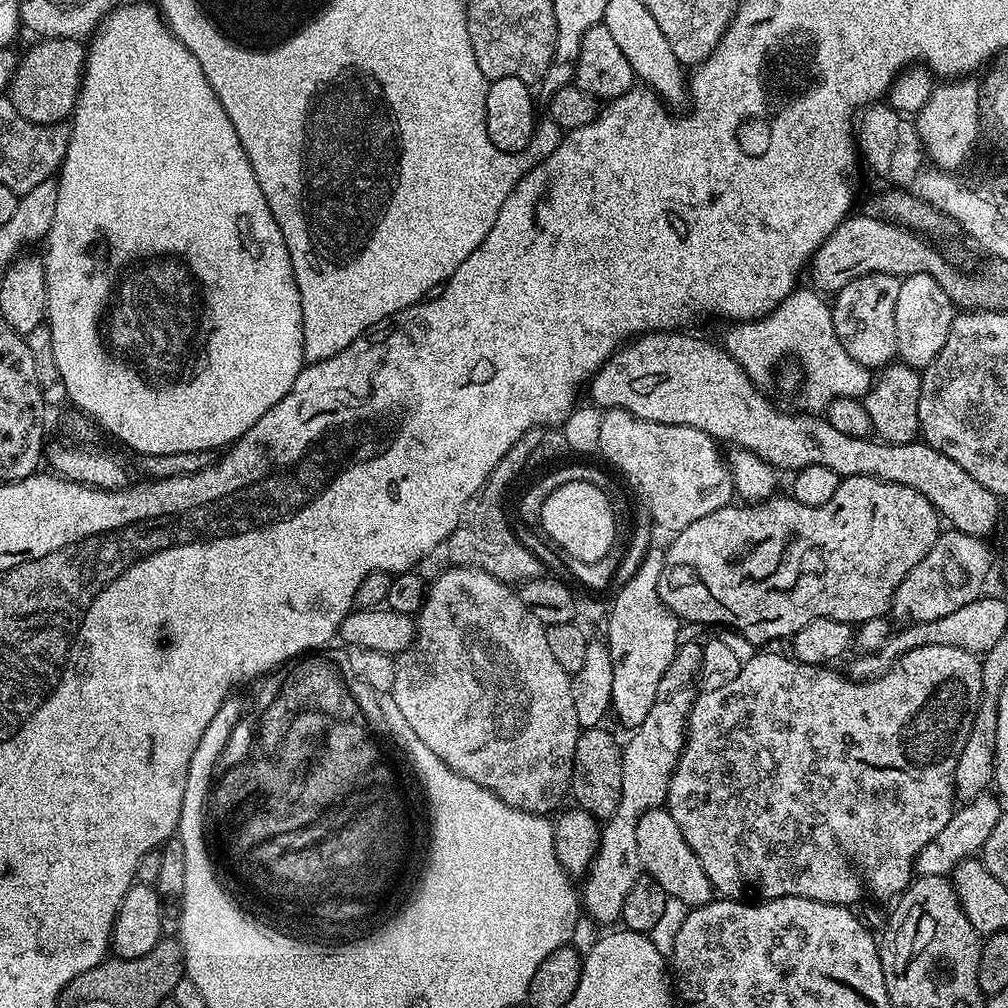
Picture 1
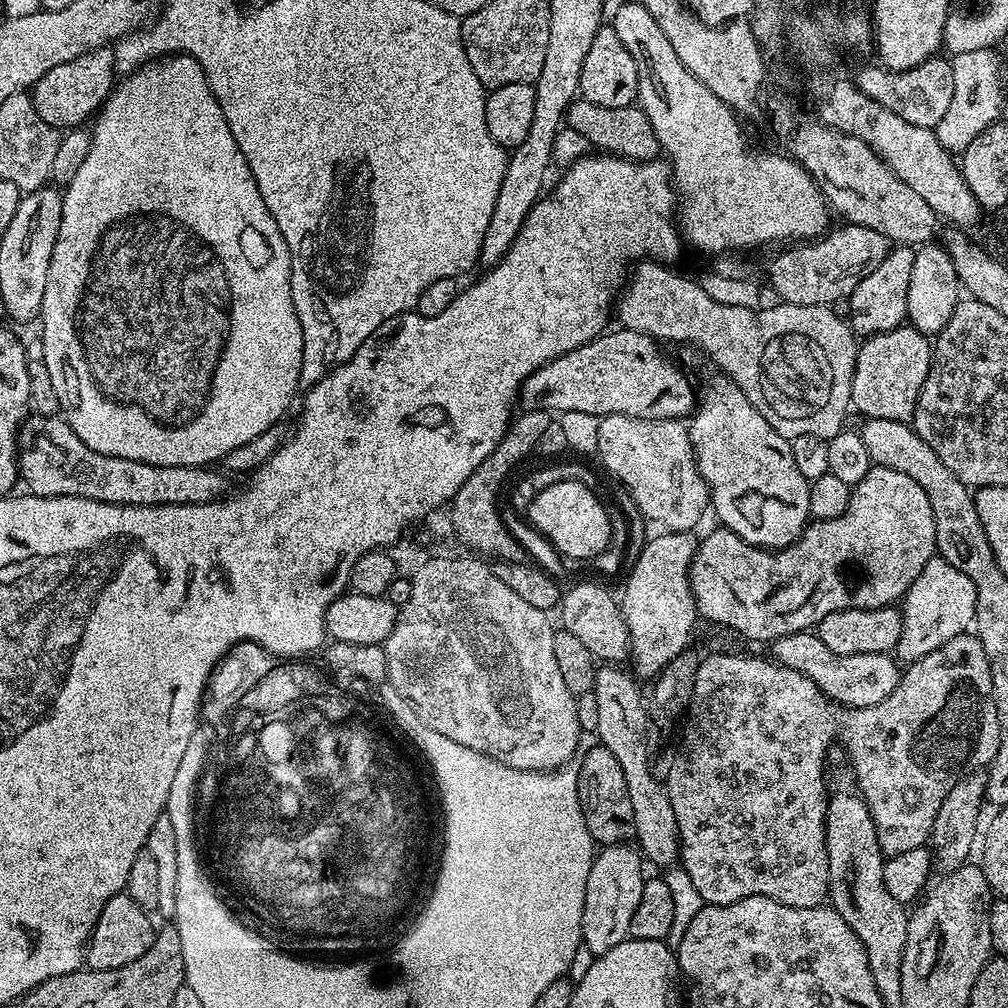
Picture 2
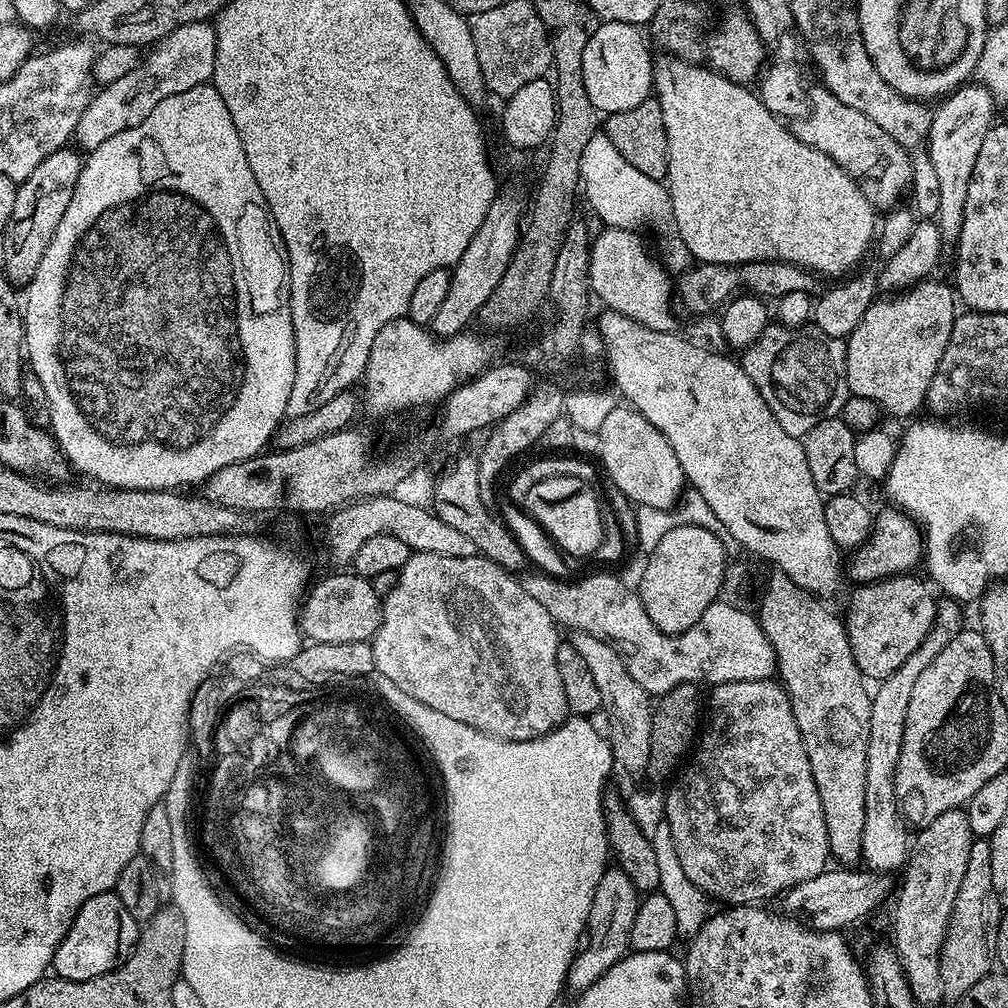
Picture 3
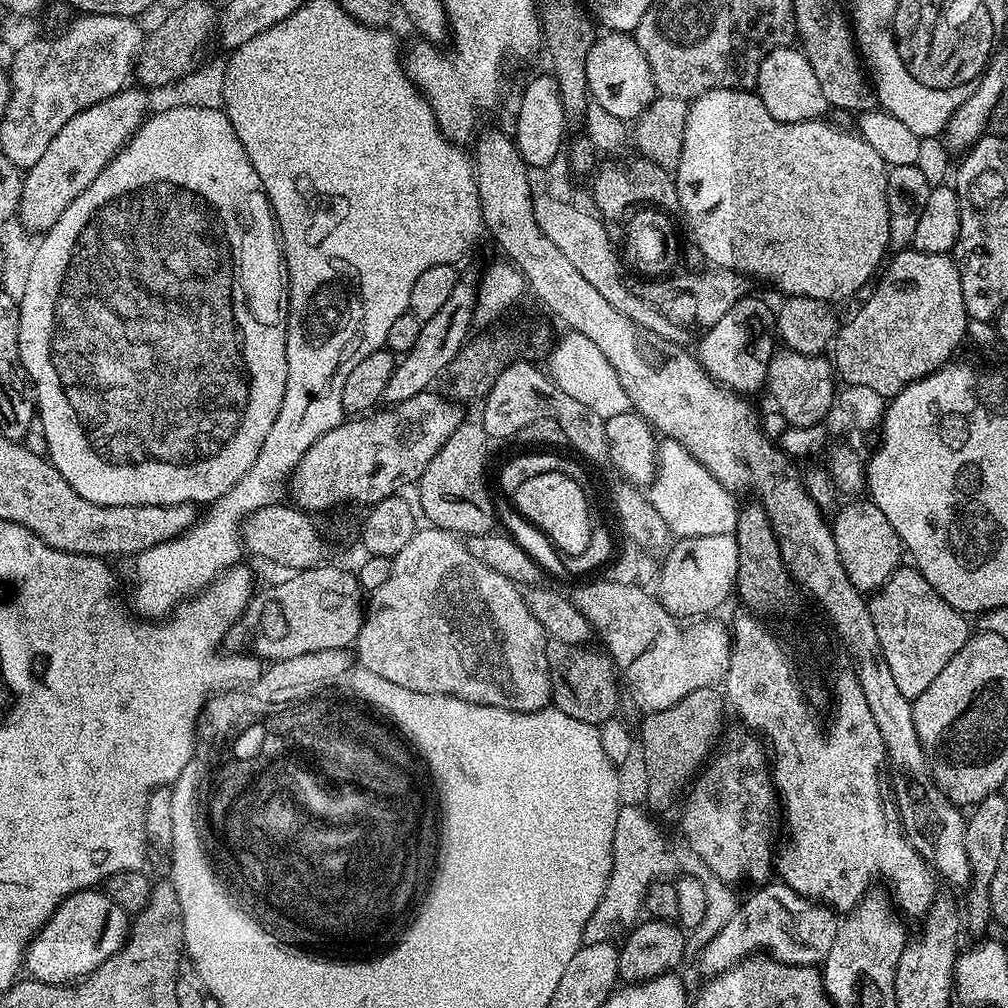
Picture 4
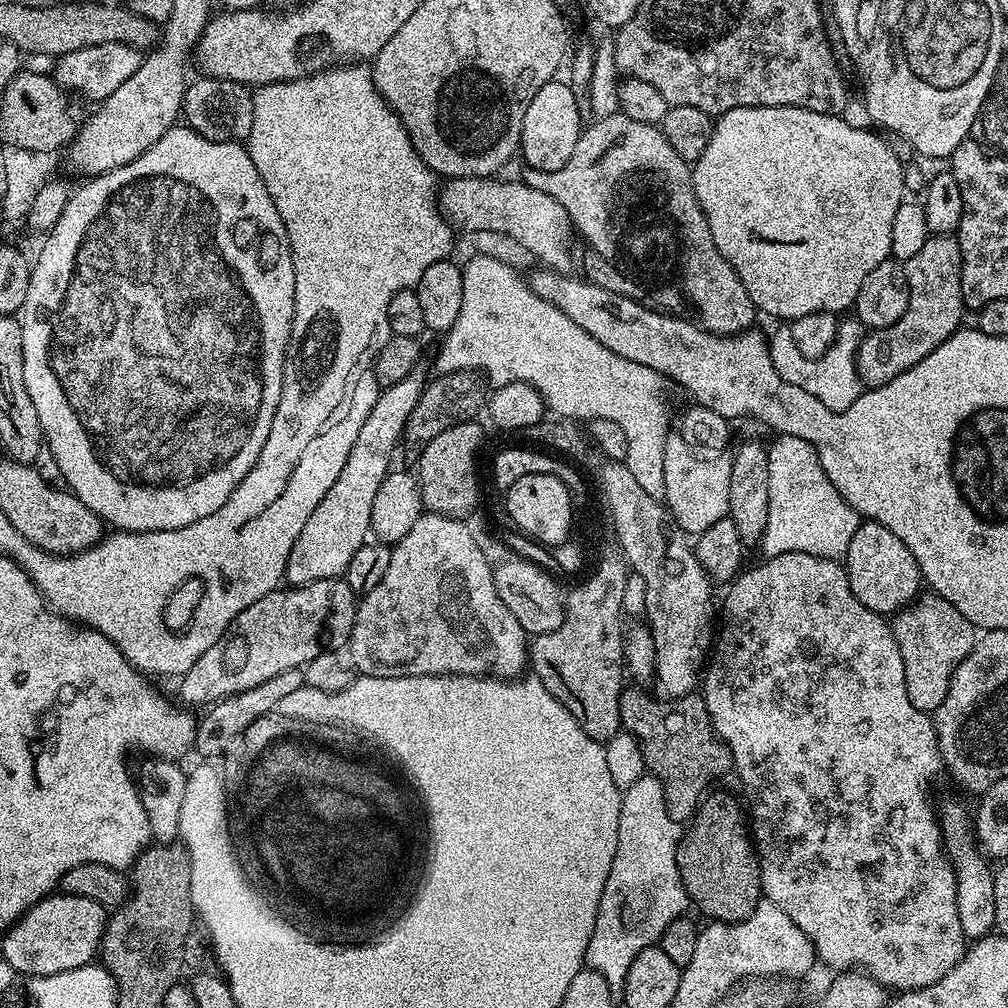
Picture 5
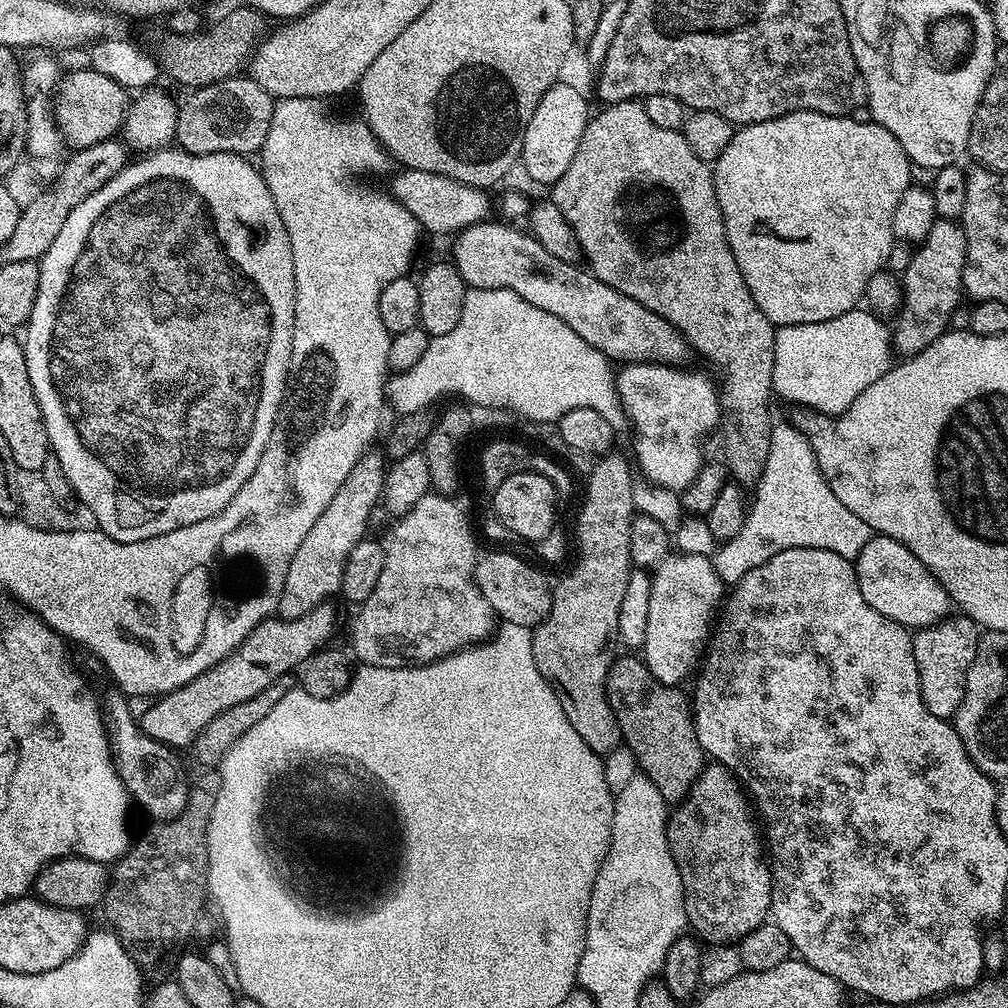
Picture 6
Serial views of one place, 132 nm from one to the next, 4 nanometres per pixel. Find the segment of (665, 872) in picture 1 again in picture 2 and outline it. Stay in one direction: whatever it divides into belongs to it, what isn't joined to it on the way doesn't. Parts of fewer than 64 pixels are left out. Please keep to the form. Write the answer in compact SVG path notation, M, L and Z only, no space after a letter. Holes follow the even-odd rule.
M600 666L596 669L596 681L590 695L598 702L598 726L595 739L603 744L622 766L626 774L630 806L634 809L635 843L649 865L657 864L660 870L677 863L680 855L678 822L674 818L674 806L670 806L668 789L656 781L652 764L648 761L648 728L650 713L645 697L640 697L637 677L631 671L623 672L620 666Z

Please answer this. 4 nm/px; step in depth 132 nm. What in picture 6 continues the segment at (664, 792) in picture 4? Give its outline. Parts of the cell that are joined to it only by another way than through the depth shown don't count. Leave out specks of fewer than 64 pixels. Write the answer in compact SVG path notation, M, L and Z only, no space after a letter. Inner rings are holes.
M617 655L608 668L606 678L606 698L610 702L610 710L614 710L614 718L618 718L620 738L623 747L629 748L636 759L636 767L643 775L658 786L658 794L666 802L679 802L690 790L690 786L698 778L706 763L706 753L696 737L696 721L690 700L680 693L679 687L664 685L650 672L639 655Z

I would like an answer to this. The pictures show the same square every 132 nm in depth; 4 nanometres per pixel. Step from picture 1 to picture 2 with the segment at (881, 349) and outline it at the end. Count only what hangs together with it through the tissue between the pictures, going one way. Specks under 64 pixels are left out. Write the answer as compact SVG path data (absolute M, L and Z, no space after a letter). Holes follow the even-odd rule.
M893 247L878 265L878 270L866 274L866 278L858 282L858 286L846 301L846 307L848 307L846 316L857 337L877 336L901 327L908 320L908 291L915 257L916 252L911 247Z

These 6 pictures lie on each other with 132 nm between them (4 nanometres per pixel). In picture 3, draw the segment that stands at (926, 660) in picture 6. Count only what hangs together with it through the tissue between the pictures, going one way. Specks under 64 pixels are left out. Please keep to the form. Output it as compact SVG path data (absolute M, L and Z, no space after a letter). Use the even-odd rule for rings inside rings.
M905 574L853 587L846 615L848 641L858 670L869 681L879 682L894 674L930 634L938 600L932 597L933 589L925 584L916 574Z

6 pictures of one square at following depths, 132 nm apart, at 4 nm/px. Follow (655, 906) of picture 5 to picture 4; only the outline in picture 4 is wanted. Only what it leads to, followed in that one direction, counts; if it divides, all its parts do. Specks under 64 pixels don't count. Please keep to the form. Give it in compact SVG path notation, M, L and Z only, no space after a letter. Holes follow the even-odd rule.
M621 807L618 822L614 822L614 850L612 851L610 878L598 906L594 906L594 914L590 914L590 922L586 922L584 944L606 944L616 938L612 936L618 935L619 937L625 930L631 929L641 919L644 899L653 884L667 881L671 877L668 875L676 868L676 856L672 853L672 848L668 845L663 830L647 816L649 813L643 807L641 808Z

